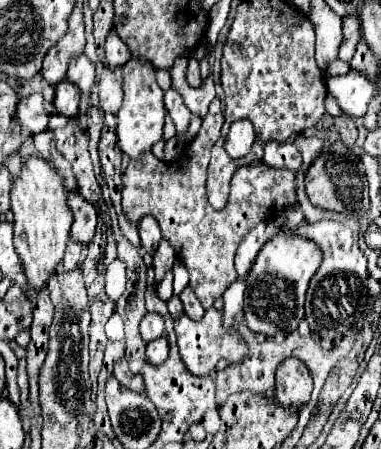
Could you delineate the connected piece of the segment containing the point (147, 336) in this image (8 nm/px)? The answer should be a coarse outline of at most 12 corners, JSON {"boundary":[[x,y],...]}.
{"boundary":[[147,313],[141,321],[143,341],[165,335],[163,317]]}

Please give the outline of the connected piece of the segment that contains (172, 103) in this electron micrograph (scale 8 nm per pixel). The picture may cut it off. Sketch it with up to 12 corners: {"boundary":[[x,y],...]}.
{"boundary":[[179,91],[165,93],[165,109],[185,135],[191,113]]}

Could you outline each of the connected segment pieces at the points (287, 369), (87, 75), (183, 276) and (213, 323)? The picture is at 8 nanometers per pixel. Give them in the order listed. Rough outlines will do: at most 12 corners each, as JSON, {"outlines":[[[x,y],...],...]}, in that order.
{"outlines":[[[295,357],[285,359],[275,377],[281,405],[309,401],[313,377]],[[85,53],[71,59],[67,79],[83,97],[95,83],[95,65]],[[185,263],[173,265],[173,293],[179,295],[189,283]],[[223,311],[175,319],[183,363],[195,375],[215,371],[219,359],[241,363],[247,345]]]}

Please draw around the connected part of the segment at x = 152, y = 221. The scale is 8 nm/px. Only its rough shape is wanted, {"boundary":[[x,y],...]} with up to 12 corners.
{"boundary":[[155,217],[139,221],[143,247],[153,253],[161,241],[161,229]]}

